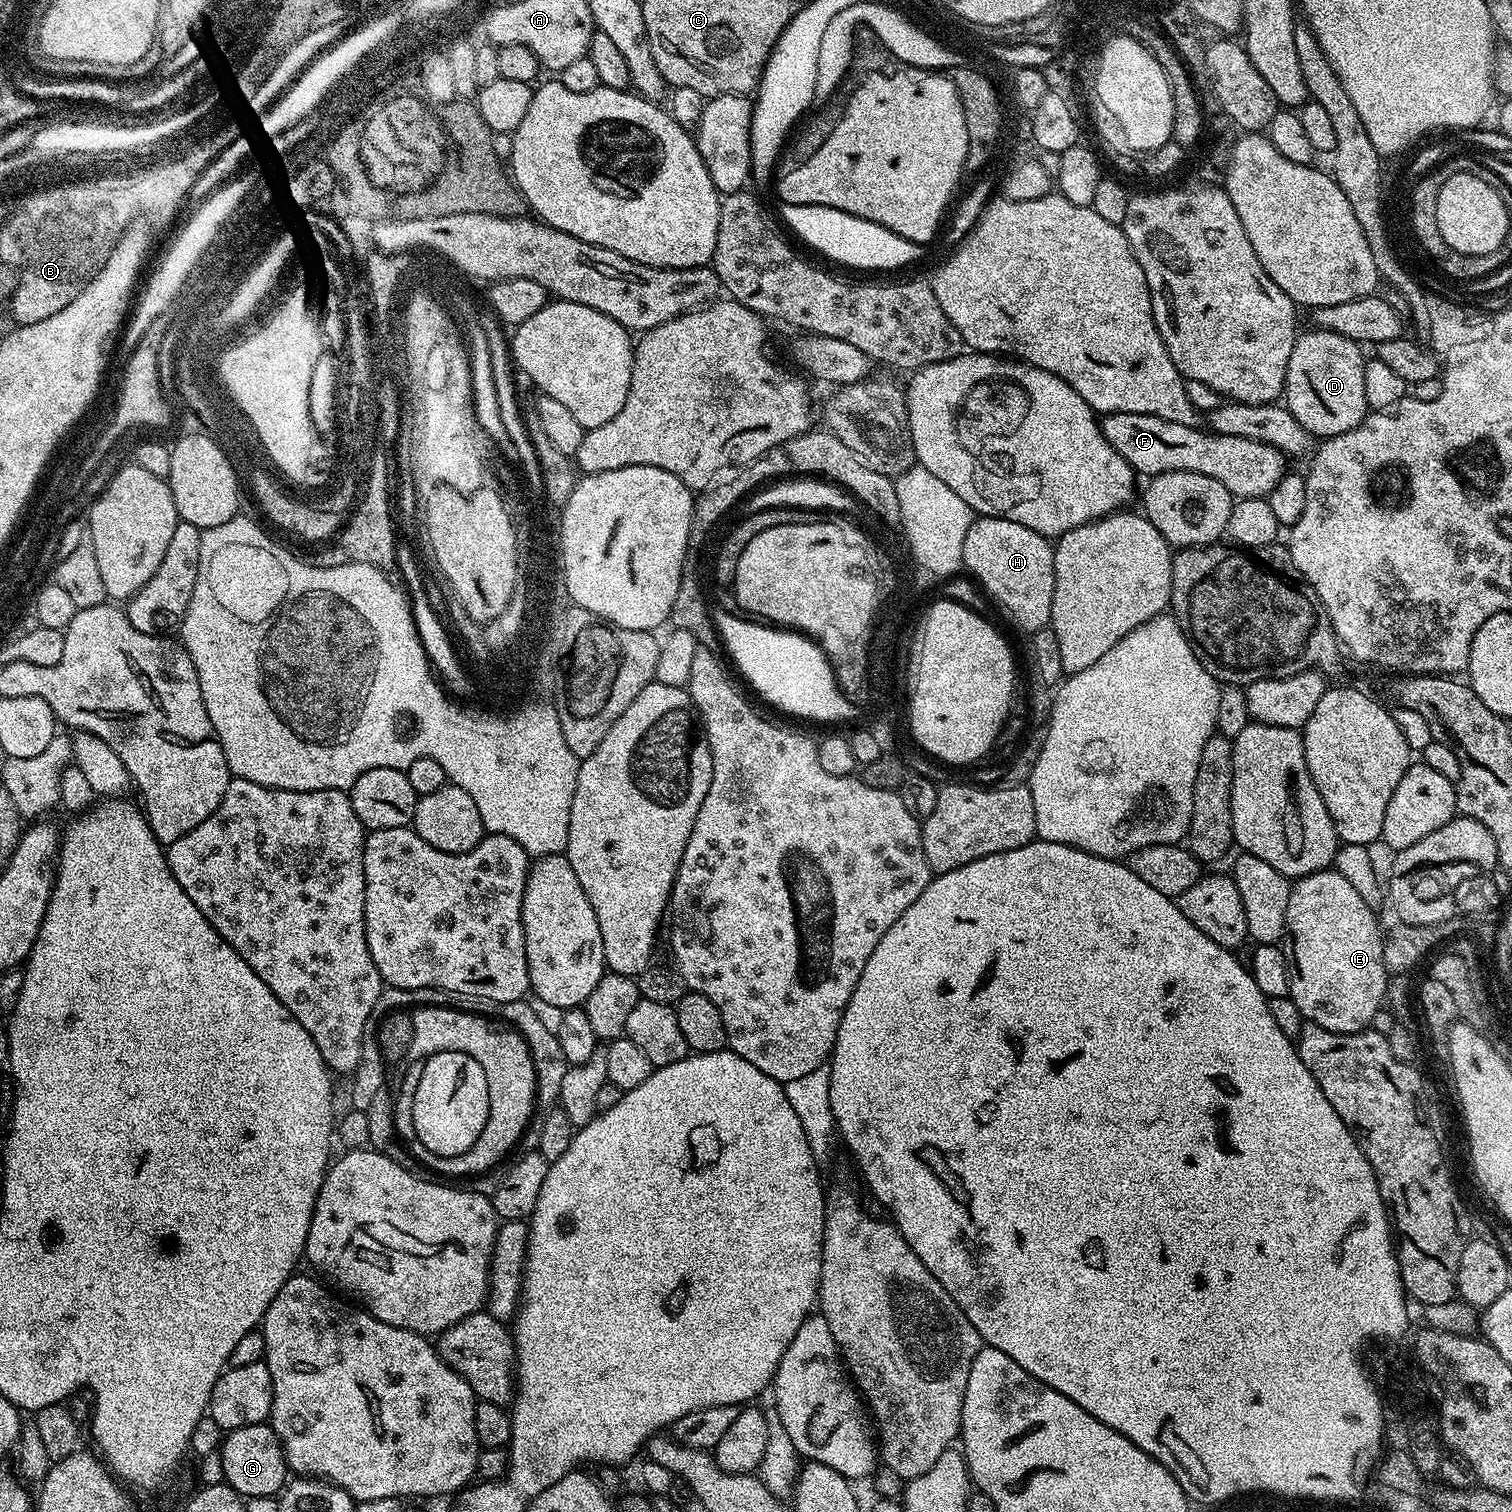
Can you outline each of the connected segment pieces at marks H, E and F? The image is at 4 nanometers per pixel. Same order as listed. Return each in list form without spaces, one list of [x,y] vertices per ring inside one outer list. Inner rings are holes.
[[[985,516],[973,519],[966,534],[963,567],[976,575],[976,580],[1012,615],[1012,620],[1025,634],[1049,627],[1054,602],[1054,548],[1049,537],[1040,536],[1034,530],[1018,522],[1003,520],[1000,516]]]
[[[1325,870],[1309,876],[1301,876],[1292,884],[1290,906],[1286,906],[1286,930],[1284,931],[1282,947],[1284,956],[1288,959],[1288,995],[1292,997],[1292,1001],[1298,1006],[1300,1013],[1304,1015],[1305,1021],[1322,1026],[1331,1032],[1362,1032],[1371,1025],[1375,1012],[1380,1010],[1385,1003],[1385,992],[1390,973],[1383,962],[1384,936],[1382,928],[1380,930],[1380,924],[1376,921],[1372,908],[1373,905],[1364,900],[1362,894],[1358,894],[1358,890],[1354,890],[1354,886],[1350,886],[1350,882],[1346,878],[1342,878],[1342,874],[1335,870]]]
[[[1110,412],[1103,417],[1102,427],[1104,436],[1118,450],[1129,465],[1136,469],[1137,473],[1151,478],[1163,472],[1193,472],[1194,474],[1206,474],[1206,478],[1214,478],[1226,486],[1226,490],[1234,498],[1246,496],[1267,497],[1268,493],[1278,486],[1278,482],[1285,476],[1286,457],[1274,446],[1266,442],[1254,442],[1250,438],[1234,438],[1233,436],[1218,436],[1208,430],[1182,426],[1178,422],[1166,422],[1162,418],[1154,418],[1150,414],[1122,414]]]

